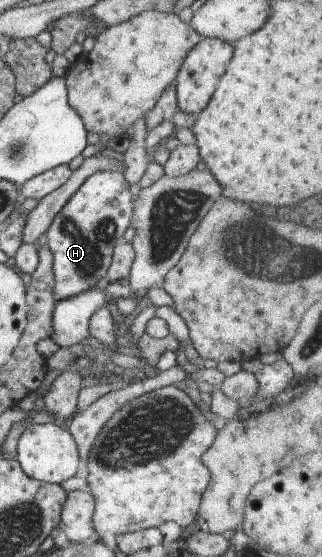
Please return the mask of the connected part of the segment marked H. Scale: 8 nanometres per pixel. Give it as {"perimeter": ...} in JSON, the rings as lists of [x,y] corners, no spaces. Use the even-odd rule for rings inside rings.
{"perimeter":[[[97,170],[83,179],[83,183],[80,183],[65,205],[53,217],[43,235],[43,240],[51,252],[53,293],[57,305],[59,301],[67,300],[69,296],[95,286],[95,281],[105,275],[112,258],[112,249],[118,241],[123,239],[124,231],[130,225],[132,204],[129,186],[121,171]]]}

